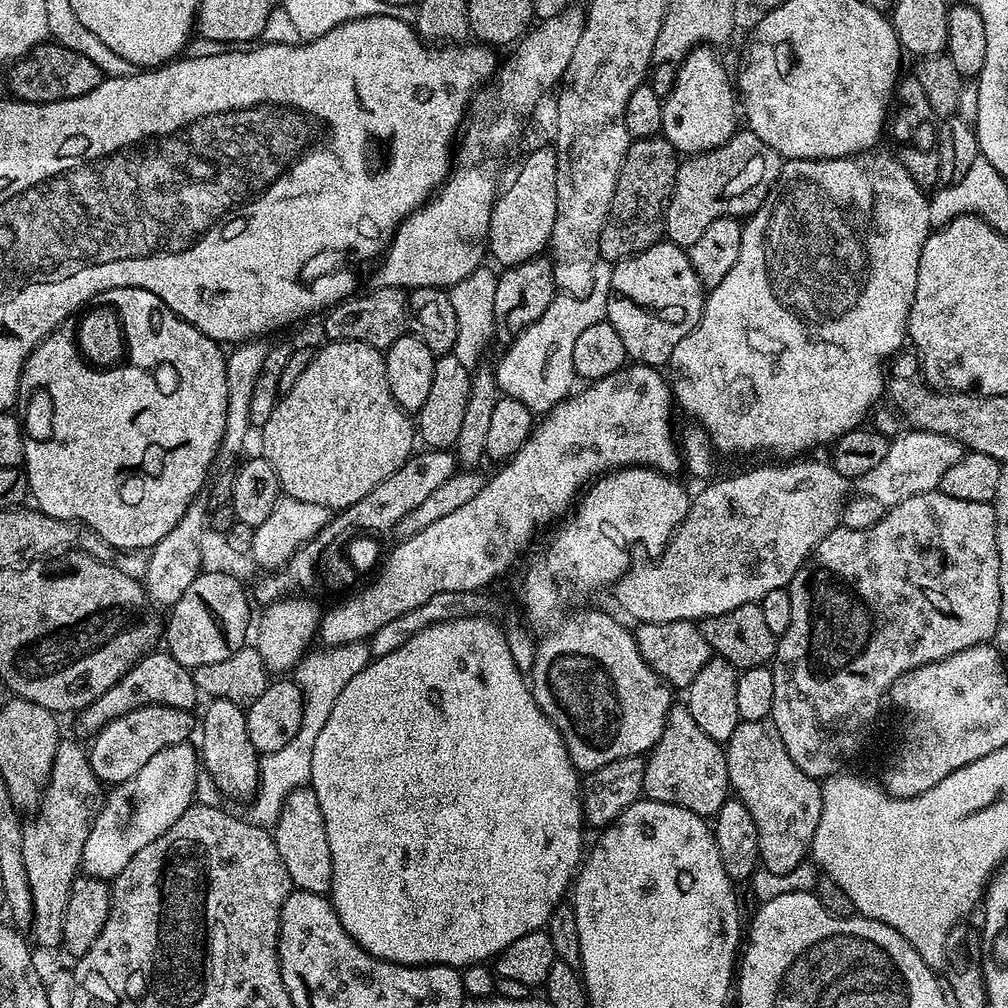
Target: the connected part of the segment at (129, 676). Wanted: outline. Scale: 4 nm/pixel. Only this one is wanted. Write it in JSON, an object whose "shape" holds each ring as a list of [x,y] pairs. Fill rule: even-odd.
{"shape":[[[153,650],[147,652],[117,684],[110,686],[106,694],[94,698],[94,702],[81,708],[78,719],[82,731],[95,734],[101,732],[110,722],[122,718],[122,714],[130,714],[130,710],[138,710],[151,704],[192,710],[195,709],[196,699],[198,693],[192,669],[182,666],[182,662],[178,662],[167,650]]]}

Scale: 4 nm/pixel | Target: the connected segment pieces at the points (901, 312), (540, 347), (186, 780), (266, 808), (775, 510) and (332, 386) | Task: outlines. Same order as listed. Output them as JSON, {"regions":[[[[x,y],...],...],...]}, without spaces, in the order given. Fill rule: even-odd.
{"regions":[[[[869,150],[859,153],[855,158],[845,158],[843,160],[784,160],[780,166],[780,177],[772,185],[771,195],[764,201],[763,206],[757,212],[747,217],[746,223],[743,225],[742,250],[738,250],[738,262],[734,262],[734,267],[730,269],[730,274],[726,274],[726,278],[722,278],[722,282],[718,282],[718,286],[705,295],[704,309],[700,315],[700,321],[694,326],[694,330],[690,330],[690,334],[686,334],[686,338],[682,338],[682,342],[678,342],[678,346],[674,346],[674,354],[670,354],[666,372],[670,377],[670,387],[675,403],[679,407],[681,404],[692,415],[691,419],[699,424],[700,427],[705,428],[717,453],[725,452],[728,456],[736,456],[739,452],[773,452],[776,456],[788,456],[784,458],[799,457],[801,454],[807,453],[804,452],[807,448],[816,448],[819,444],[831,445],[842,434],[861,427],[867,421],[864,419],[870,416],[873,409],[877,407],[878,401],[876,399],[880,395],[882,397],[885,395],[886,372],[884,376],[884,363],[903,344],[906,344],[908,315],[912,309],[914,294],[918,286],[918,258],[922,258],[922,246],[926,242],[928,233],[933,231],[933,226],[930,222],[929,197],[926,195],[925,189],[916,185],[914,178],[910,178],[906,166],[902,166],[902,162],[891,151],[888,151],[889,153],[880,151]]],[[[597,263],[591,288],[583,295],[557,294],[550,306],[546,306],[546,314],[503,349],[504,357],[494,366],[496,386],[503,395],[522,402],[534,414],[546,414],[567,398],[573,391],[572,383],[578,380],[574,370],[574,342],[578,342],[582,330],[607,317],[611,277],[612,264]]],[[[185,742],[160,750],[134,778],[115,785],[105,795],[104,808],[86,838],[82,868],[87,875],[109,882],[115,880],[119,872],[126,870],[126,862],[130,862],[138,850],[166,834],[185,810],[192,807],[202,760],[197,749],[190,745]]],[[[367,643],[359,644],[343,644],[337,648],[324,648],[320,650],[312,650],[305,655],[304,659],[296,665],[294,669],[294,679],[299,684],[300,689],[304,691],[304,713],[302,714],[302,726],[298,730],[298,734],[294,734],[294,738],[290,738],[290,742],[286,742],[286,746],[282,746],[282,750],[274,750],[267,753],[260,762],[260,786],[254,793],[256,801],[252,804],[251,823],[261,826],[275,825],[276,819],[280,816],[280,811],[284,809],[284,802],[296,791],[297,788],[307,785],[312,778],[310,770],[310,762],[314,759],[314,742],[318,739],[318,730],[322,730],[322,726],[326,726],[326,722],[330,718],[330,710],[334,710],[334,702],[338,702],[342,690],[346,690],[346,682],[350,682],[350,678],[355,678],[357,674],[362,674],[362,670],[366,670],[366,666],[371,664],[374,655],[371,647]]],[[[808,458],[785,463],[788,464],[785,468],[752,468],[725,480],[708,482],[713,484],[706,485],[697,496],[695,493],[691,497],[686,518],[676,527],[668,547],[653,559],[656,561],[653,564],[648,560],[640,560],[637,564],[635,561],[624,577],[616,581],[614,591],[621,610],[642,624],[679,620],[699,622],[738,610],[738,606],[755,604],[775,588],[787,588],[822,538],[841,523],[850,496],[849,481],[835,472],[831,463],[804,459]]],[[[334,340],[325,345],[302,370],[302,378],[277,400],[270,418],[266,418],[262,425],[262,455],[274,466],[284,496],[339,510],[366,498],[378,482],[386,482],[398,466],[405,464],[414,455],[418,432],[413,417],[400,407],[390,390],[388,361],[381,349],[357,340]]]]}

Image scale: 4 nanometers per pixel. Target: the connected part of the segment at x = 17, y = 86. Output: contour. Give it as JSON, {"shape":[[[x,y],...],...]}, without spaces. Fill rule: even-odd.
{"shape":[[[55,42],[39,44],[37,48],[27,52],[21,60],[17,60],[7,69],[6,75],[8,75],[8,88],[12,91],[9,93],[17,100],[26,101],[27,104],[49,104],[70,98],[82,98],[82,94],[90,94],[90,90],[97,88],[106,78],[104,72],[94,62],[90,62],[90,58]]]}

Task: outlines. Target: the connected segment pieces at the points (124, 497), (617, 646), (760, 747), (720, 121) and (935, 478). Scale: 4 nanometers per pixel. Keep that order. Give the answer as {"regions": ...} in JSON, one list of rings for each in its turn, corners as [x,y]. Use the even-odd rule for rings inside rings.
{"regions":[[[[139,288],[139,295],[137,300],[136,309],[126,309],[122,312],[122,329],[126,331],[129,335],[131,342],[131,355],[133,362],[130,362],[130,366],[109,366],[102,369],[94,369],[91,366],[91,363],[83,361],[78,358],[79,346],[76,344],[76,337],[70,331],[68,324],[61,325],[56,329],[55,332],[51,332],[47,338],[44,339],[46,350],[38,350],[37,348],[28,356],[28,360],[24,363],[24,373],[20,375],[20,387],[21,389],[28,389],[30,386],[39,386],[47,385],[47,389],[52,390],[53,400],[56,404],[56,430],[52,438],[47,439],[46,441],[24,441],[24,463],[22,465],[24,473],[28,476],[28,490],[31,496],[31,499],[34,501],[36,499],[35,507],[39,511],[43,512],[44,515],[49,516],[50,518],[58,518],[59,520],[67,520],[69,522],[75,522],[78,524],[84,525],[85,528],[92,529],[93,532],[102,537],[104,542],[114,550],[120,550],[120,548],[145,548],[145,550],[151,550],[155,547],[156,543],[160,539],[164,538],[166,534],[170,533],[170,530],[174,529],[174,526],[179,522],[179,519],[182,518],[183,514],[186,512],[187,507],[190,506],[192,499],[196,495],[202,492],[202,489],[205,487],[206,481],[209,479],[208,471],[212,468],[212,463],[215,465],[218,460],[218,453],[220,450],[220,443],[222,442],[222,434],[226,430],[226,404],[228,402],[228,387],[226,386],[226,366],[228,361],[226,359],[226,352],[223,347],[217,341],[211,340],[206,334],[202,334],[202,330],[198,330],[194,325],[191,325],[189,328],[184,328],[184,348],[174,348],[174,340],[168,340],[168,336],[164,334],[164,330],[160,328],[160,324],[168,322],[170,318],[175,318],[174,310],[162,310],[160,314],[156,314],[154,318],[152,315],[146,314],[142,310],[142,289]],[[152,364],[176,364],[176,372],[180,372],[180,388],[176,388],[176,392],[156,392],[156,380],[152,380],[152,372],[148,372],[148,368],[152,368]]],[[[592,608],[589,612],[567,616],[551,629],[553,632],[549,636],[539,637],[530,687],[542,714],[546,714],[562,734],[576,771],[587,774],[606,766],[606,762],[618,762],[618,758],[644,756],[651,752],[658,738],[662,738],[668,711],[674,707],[673,689],[642,658],[635,635],[629,629],[627,632],[610,613]]],[[[741,720],[728,739],[726,751],[731,791],[735,799],[740,800],[750,812],[758,830],[759,863],[766,870],[774,870],[774,874],[786,874],[786,870],[794,870],[794,866],[809,859],[812,851],[814,830],[818,830],[818,818],[822,814],[821,781],[794,766],[794,758],[786,754],[786,746],[782,746],[778,730],[768,720]]],[[[699,46],[686,57],[676,69],[676,81],[668,96],[663,97],[662,134],[675,146],[677,153],[695,154],[709,152],[725,144],[738,131],[738,96],[734,84],[728,81],[728,72],[724,64],[715,56],[713,49]]],[[[919,430],[906,432],[897,435],[889,443],[886,458],[882,458],[882,462],[878,462],[874,470],[862,474],[855,481],[854,488],[859,495],[878,498],[878,502],[891,506],[906,498],[914,498],[914,494],[937,491],[942,482],[942,474],[946,474],[946,470],[950,470],[950,466],[960,460],[962,445],[949,436]]]]}

